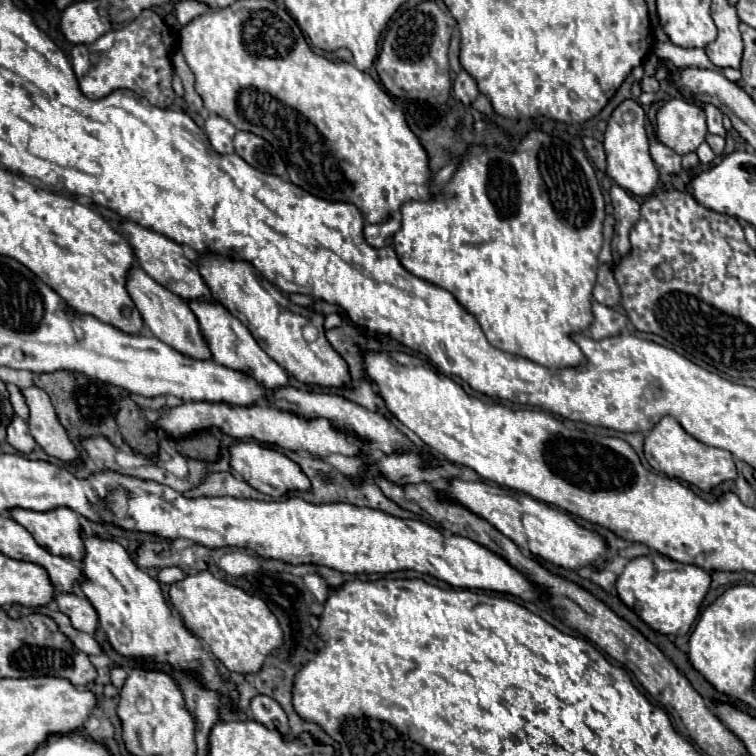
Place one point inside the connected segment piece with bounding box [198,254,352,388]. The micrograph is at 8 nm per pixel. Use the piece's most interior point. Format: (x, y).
(238, 286)

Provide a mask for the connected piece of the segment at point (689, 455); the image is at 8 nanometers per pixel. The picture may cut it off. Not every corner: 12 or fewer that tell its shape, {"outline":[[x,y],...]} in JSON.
{"outline":[[672,416],[644,438],[656,472],[706,492],[736,478],[728,450],[698,442]]}

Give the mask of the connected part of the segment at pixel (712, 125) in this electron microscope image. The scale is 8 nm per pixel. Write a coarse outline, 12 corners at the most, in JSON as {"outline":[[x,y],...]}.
{"outline":[[712,104],[704,106],[708,132],[726,136],[722,112]]}

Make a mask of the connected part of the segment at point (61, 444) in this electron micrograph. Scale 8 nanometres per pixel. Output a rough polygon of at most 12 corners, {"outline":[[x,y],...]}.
{"outline":[[26,388],[28,428],[50,456],[82,466],[50,396]]}

